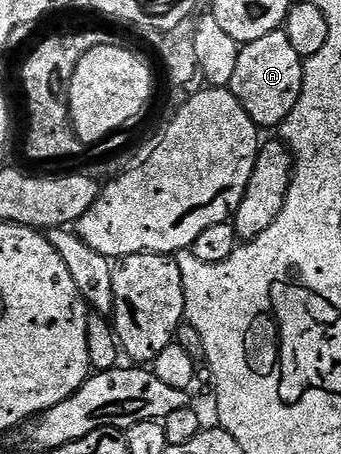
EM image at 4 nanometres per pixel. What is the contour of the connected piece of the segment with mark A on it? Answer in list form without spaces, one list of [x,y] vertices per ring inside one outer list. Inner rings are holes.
[[[281,29],[266,33],[266,37],[258,37],[258,41],[250,41],[241,46],[230,90],[242,109],[250,113],[257,127],[276,129],[282,121],[286,121],[286,117],[290,117],[290,109],[298,105],[303,76],[304,60],[294,50],[294,45],[290,45],[290,37]]]

